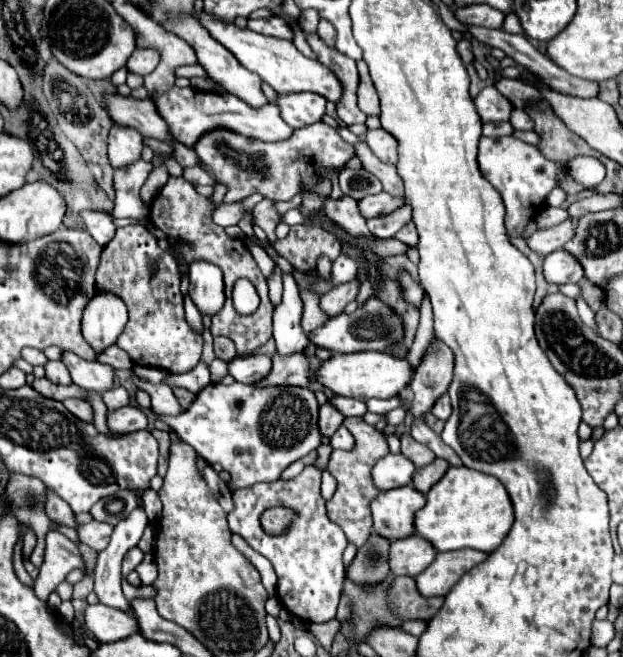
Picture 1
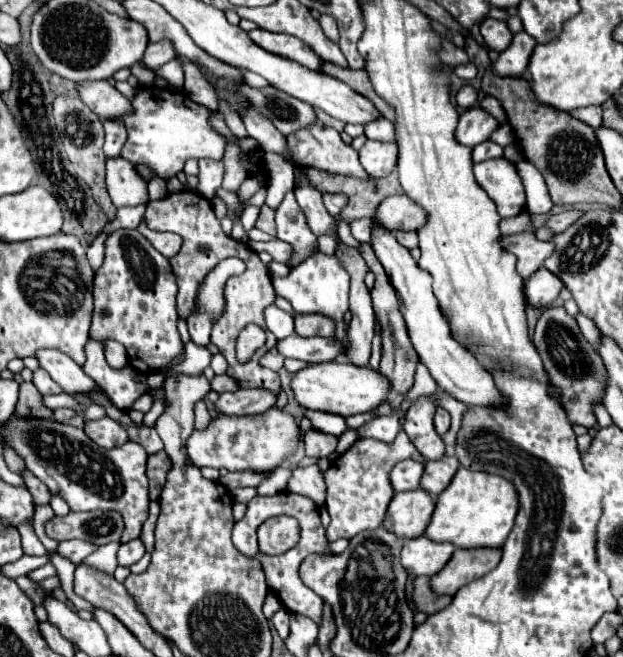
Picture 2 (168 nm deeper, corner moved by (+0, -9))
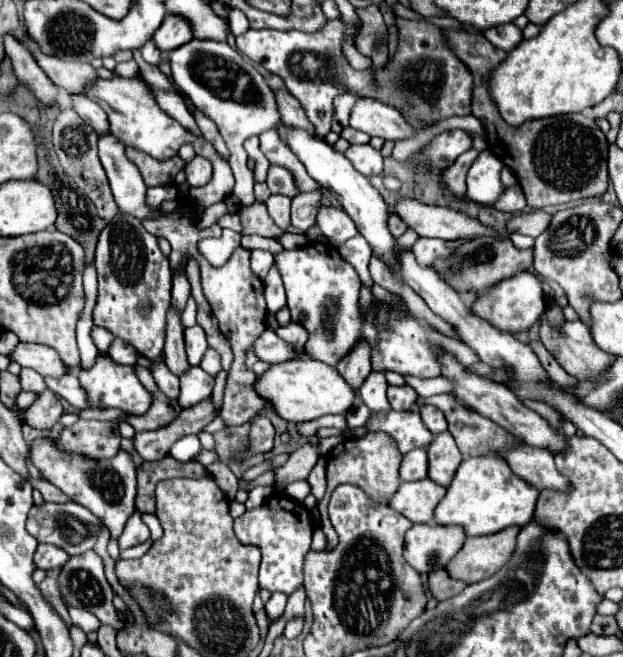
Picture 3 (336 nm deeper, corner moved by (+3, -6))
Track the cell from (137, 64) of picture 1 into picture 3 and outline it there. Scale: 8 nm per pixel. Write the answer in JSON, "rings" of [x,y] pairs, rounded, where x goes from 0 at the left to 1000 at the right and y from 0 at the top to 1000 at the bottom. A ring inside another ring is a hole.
{"rings":[[[266,23],[254,47],[247,50],[250,72],[257,78],[276,78],[308,59],[308,41],[302,41],[299,29],[283,29],[283,23]]]}

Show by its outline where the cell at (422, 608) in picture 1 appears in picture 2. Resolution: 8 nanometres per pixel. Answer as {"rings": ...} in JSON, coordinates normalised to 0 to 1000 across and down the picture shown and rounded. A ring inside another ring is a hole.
{"rings":[[[673,877],[663,886],[663,916],[669,922],[673,932],[682,932],[685,938],[711,928],[714,922],[721,922],[724,907],[701,907],[692,901],[689,895],[689,880]]]}

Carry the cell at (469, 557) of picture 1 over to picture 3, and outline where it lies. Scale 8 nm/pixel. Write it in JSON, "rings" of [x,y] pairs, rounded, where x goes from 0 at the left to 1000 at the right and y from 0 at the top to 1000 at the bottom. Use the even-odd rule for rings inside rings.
{"rings":[[[815,802],[815,808],[803,808],[803,814],[748,820],[745,833],[719,857],[719,872],[748,887],[767,887],[770,881],[790,878],[809,857],[815,857],[815,848],[822,848],[831,808],[835,802]]]}

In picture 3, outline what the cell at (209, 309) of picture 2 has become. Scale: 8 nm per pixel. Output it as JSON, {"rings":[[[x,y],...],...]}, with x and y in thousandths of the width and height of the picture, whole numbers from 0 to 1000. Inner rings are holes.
{"rings":[[[311,495],[311,498],[302,498],[299,501],[299,537],[302,537],[302,553],[308,559],[321,556],[331,531],[334,531],[334,522],[331,522],[331,507],[321,495]]]}

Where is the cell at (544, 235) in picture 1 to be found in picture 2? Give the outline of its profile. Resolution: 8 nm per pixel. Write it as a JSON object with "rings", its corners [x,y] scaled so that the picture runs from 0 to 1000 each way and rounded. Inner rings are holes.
{"rings":[[[852,353],[807,359],[804,371],[814,384],[830,390],[830,414],[843,426],[852,423],[852,417],[859,417],[859,411],[865,411],[872,399],[891,384],[891,374],[884,374],[884,368],[868,368]]]}

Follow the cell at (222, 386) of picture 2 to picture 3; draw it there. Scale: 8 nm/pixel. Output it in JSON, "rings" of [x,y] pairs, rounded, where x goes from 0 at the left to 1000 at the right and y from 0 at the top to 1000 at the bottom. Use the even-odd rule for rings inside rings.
{"rings":[[[305,559],[302,568],[289,571],[286,577],[289,577],[286,616],[292,623],[302,623],[302,619],[308,619],[340,601],[343,577],[334,568],[327,568],[321,559]]]}

